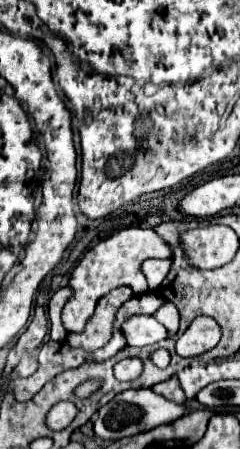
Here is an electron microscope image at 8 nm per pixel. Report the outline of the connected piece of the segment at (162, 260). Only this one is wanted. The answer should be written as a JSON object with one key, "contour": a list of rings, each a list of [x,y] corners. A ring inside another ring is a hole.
{"contour":[[[124,227],[122,231],[100,241],[94,249],[90,249],[84,255],[84,259],[76,265],[76,269],[70,275],[70,287],[74,289],[74,297],[64,305],[64,311],[62,311],[64,329],[68,333],[82,333],[84,325],[94,313],[98,299],[120,285],[128,285],[136,293],[148,291],[148,287],[156,291],[156,287],[164,281],[164,277],[170,271],[172,261],[168,259],[172,259],[172,247],[151,228]],[[146,259],[152,259],[152,261],[146,261]],[[140,267],[144,269],[144,273]],[[144,275],[148,277],[148,283]]]}

